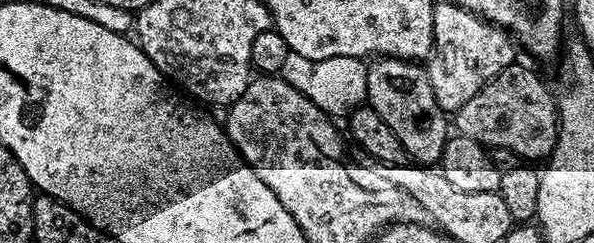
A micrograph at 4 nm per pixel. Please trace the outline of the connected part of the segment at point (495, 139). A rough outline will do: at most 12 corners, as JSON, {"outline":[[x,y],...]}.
{"outline":[[516,61],[454,112],[456,132],[520,160],[559,140],[557,99]]}

